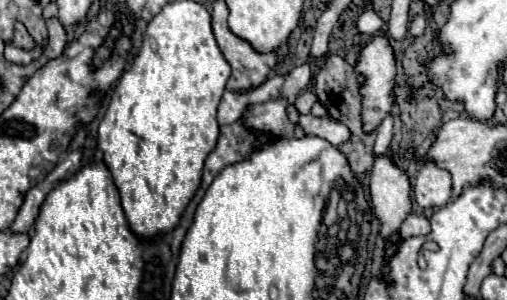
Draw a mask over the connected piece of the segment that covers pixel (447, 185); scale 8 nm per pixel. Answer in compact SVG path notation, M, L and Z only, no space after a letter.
M429 161L417 171L413 193L423 209L441 207L451 199L451 175Z

